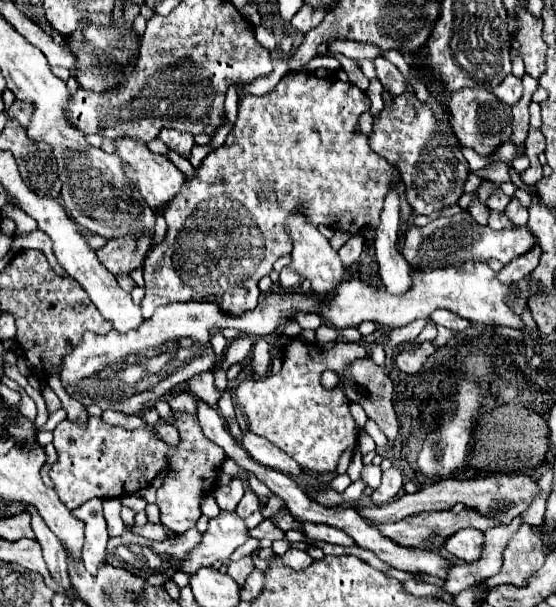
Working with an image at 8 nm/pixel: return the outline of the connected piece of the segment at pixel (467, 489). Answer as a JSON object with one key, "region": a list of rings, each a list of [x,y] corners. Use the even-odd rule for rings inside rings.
{"region":[[[501,473],[501,475],[485,475],[475,479],[443,479],[429,487],[423,487],[415,495],[403,495],[385,505],[373,505],[357,509],[359,515],[369,523],[391,523],[405,519],[407,515],[415,515],[421,511],[449,511],[455,503],[463,503],[469,509],[475,509],[479,515],[493,519],[497,525],[509,525],[521,511],[525,511],[531,499],[537,493],[537,481],[527,473]]]}

